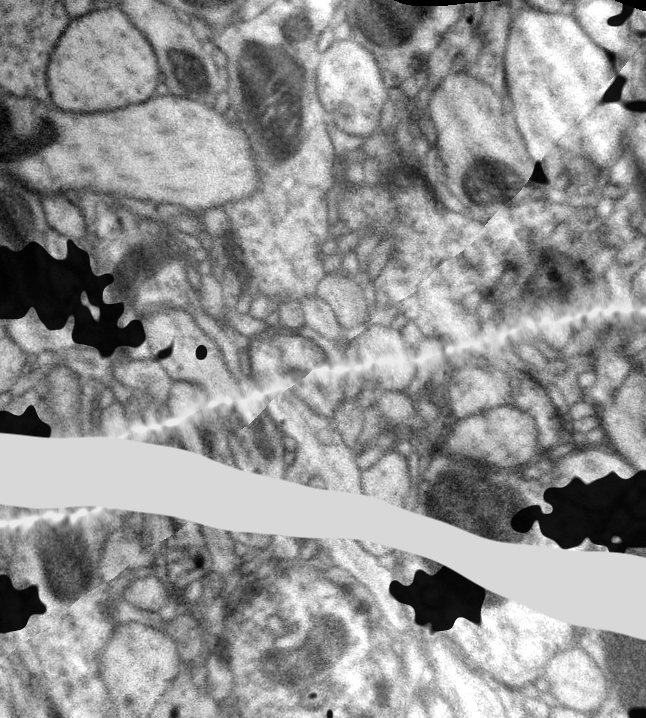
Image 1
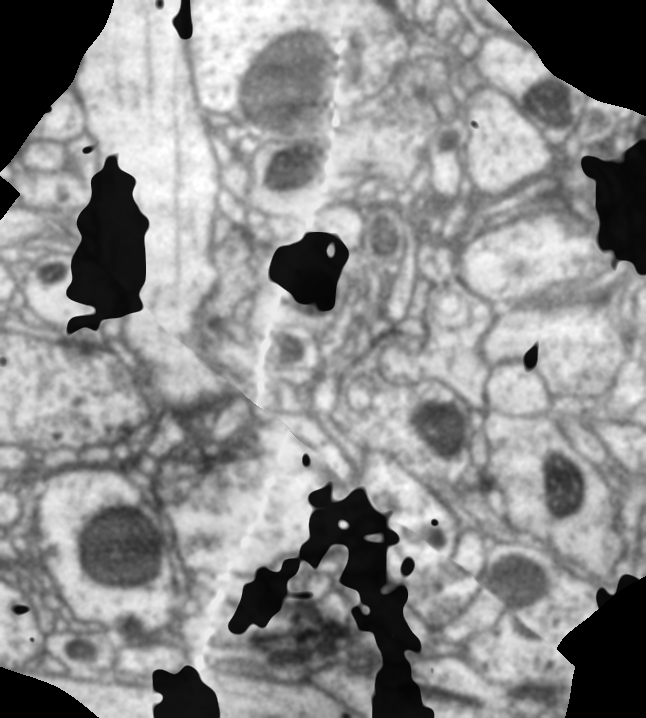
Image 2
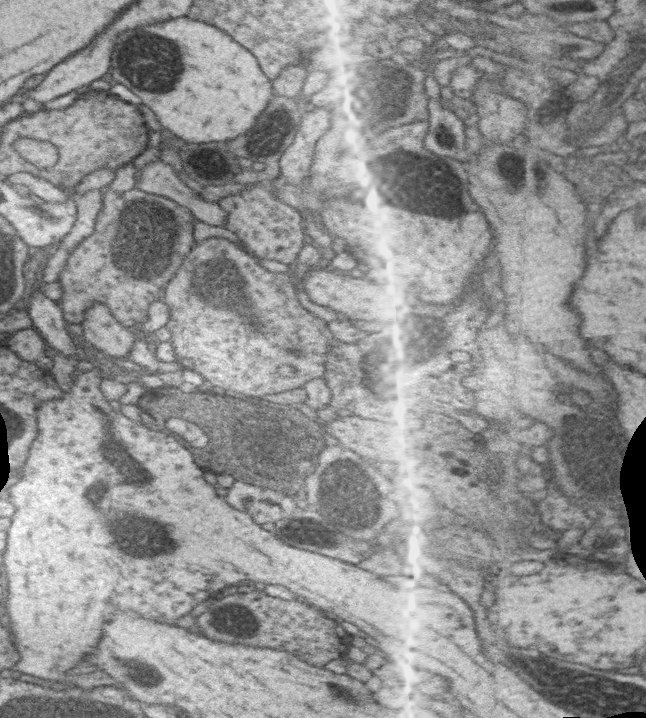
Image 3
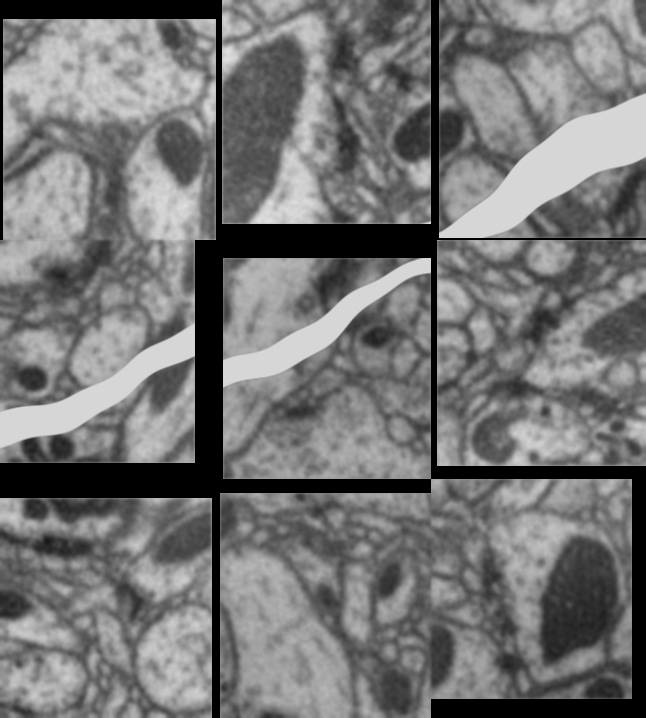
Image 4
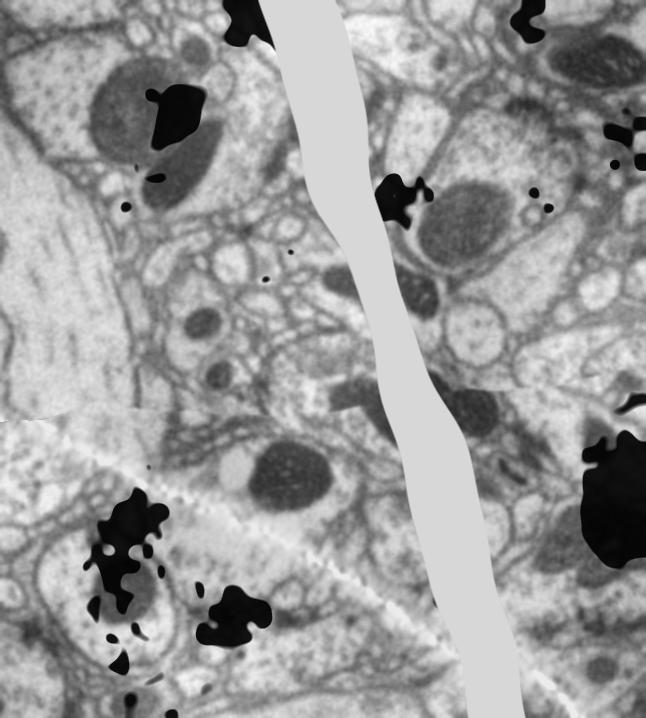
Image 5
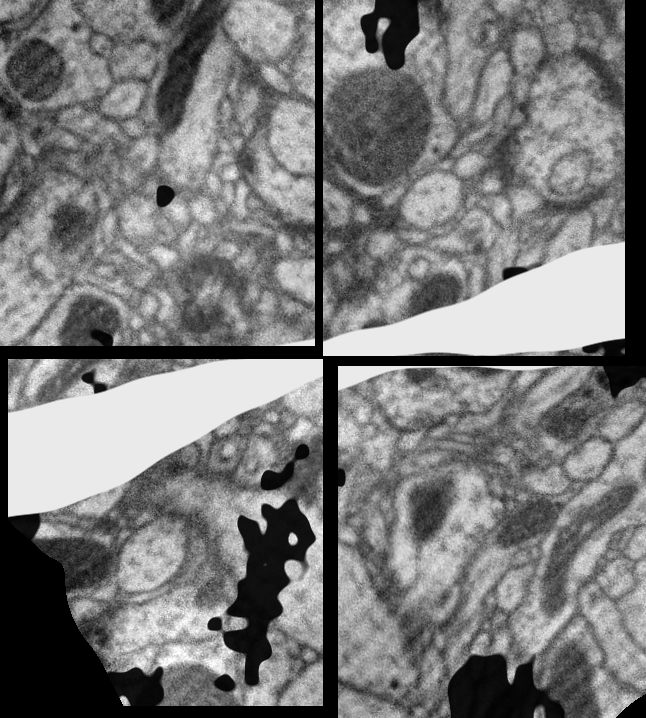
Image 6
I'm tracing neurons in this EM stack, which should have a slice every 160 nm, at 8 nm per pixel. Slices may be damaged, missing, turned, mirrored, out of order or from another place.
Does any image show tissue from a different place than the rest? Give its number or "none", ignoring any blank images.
3

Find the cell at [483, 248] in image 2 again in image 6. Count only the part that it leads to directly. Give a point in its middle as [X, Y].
[368, 76]

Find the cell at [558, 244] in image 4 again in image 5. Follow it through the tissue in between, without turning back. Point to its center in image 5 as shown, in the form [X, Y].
[474, 333]

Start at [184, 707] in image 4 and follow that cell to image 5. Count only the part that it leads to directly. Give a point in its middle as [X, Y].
[111, 602]

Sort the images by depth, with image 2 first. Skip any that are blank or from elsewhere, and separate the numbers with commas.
2, 5, 6, 1, 4

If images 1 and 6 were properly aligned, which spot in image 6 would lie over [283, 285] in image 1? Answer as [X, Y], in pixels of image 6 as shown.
[353, 439]

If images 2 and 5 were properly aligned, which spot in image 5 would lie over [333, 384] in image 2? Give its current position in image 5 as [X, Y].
[271, 405]

